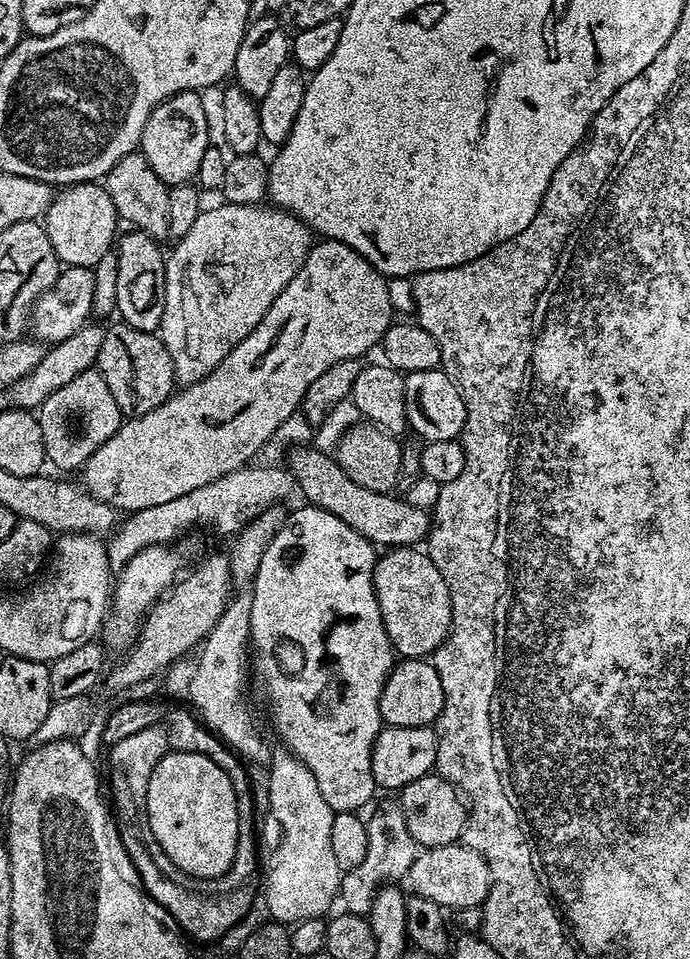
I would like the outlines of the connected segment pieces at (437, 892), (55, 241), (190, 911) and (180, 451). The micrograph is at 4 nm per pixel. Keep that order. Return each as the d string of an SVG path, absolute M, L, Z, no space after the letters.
M457 842L417 851L414 866L410 866L407 874L406 884L415 895L430 898L433 902L438 902L438 906L445 910L479 909L488 896L492 885L492 875L482 854L470 850L463 842Z
M100 182L70 184L57 191L52 197L51 206L42 217L42 223L50 238L50 246L54 246L54 254L61 265L69 268L93 269L104 254L113 251L118 236L114 202L107 187Z
M128 836L128 842L124 845L124 849L128 851L130 862L134 866L134 870L138 870L142 886L148 892L149 898L154 902L158 902L158 906L166 909L170 915L176 920L176 927L181 933L187 934L193 941L196 940L212 940L219 942L223 936L234 926L238 926L238 922L242 922L242 918L246 918L246 914L250 910L254 899L254 892L251 887L245 886L234 889L233 892L222 893L218 896L208 894L205 900L200 896L187 896L166 873L160 869L161 861L152 857L153 849L145 842L136 843L132 840L132 836Z
M317 239L306 254L298 274L294 274L294 278L290 278L290 282L286 282L286 290L282 290L282 294L278 294L278 298L274 298L274 302L270 306L270 310L266 310L262 322L258 322L258 326L254 330L250 330L250 334L246 334L246 338L242 338L242 342L238 342L238 346L234 346L234 350L230 350L230 354L226 354L224 361L211 374L198 382L173 391L168 400L162 402L162 406L150 410L150 414L125 419L121 423L120 429L110 438L106 438L106 442L102 442L102 446L98 446L98 450L94 450L94 454L84 463L82 469L83 488L94 498L106 502L111 508L124 514L131 514L138 510L146 510L150 506L162 506L162 502L174 502L174 498L182 498L182 494L190 494L190 490L198 490L198 486L206 486L234 470L251 465L263 453L264 446L274 434L274 430L278 429L278 426L286 418L300 411L300 403L306 398L306 390L310 390L310 385L317 378L322 378L322 373L325 370L330 370L330 366L343 360L355 360L363 357L363 352L370 351L375 344L377 347L383 341L386 330L393 322L394 313L390 306L388 280L384 275L373 264L366 262L366 258L362 258L362 254L358 254L350 246L337 240Z

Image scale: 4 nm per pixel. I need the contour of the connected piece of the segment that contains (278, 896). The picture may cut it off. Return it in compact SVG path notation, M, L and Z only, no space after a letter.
M280 746L271 753L268 774L267 815L278 829L272 853L262 868L264 888L269 917L277 924L295 926L307 920L319 920L324 911L337 903L340 895L340 877L342 875L334 850L330 846L330 830L336 813L330 802L322 798L314 774L299 760L293 752Z

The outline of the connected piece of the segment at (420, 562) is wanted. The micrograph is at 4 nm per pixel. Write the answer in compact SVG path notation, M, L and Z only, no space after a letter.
M416 546L385 551L376 561L372 585L393 653L400 658L431 657L448 637L454 606L450 602L448 581L442 578L427 551Z

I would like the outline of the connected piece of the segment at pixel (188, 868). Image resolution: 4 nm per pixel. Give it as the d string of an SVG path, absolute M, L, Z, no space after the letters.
M167 752L154 768L150 776L150 786L146 790L148 803L149 826L147 831L156 839L155 847L164 851L163 859L173 864L180 872L193 876L196 880L207 882L218 879L230 870L234 862L235 850L238 847L238 802L234 794L234 786L230 778L226 778L226 770L218 766L206 754L197 752Z

